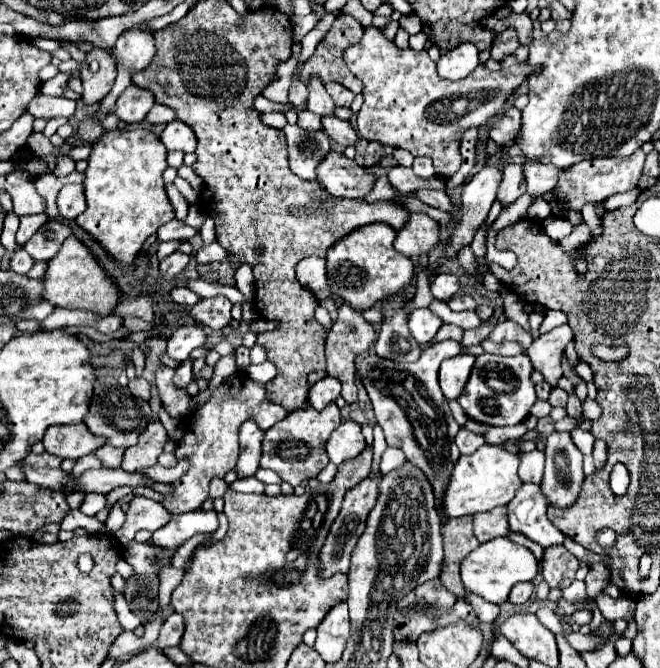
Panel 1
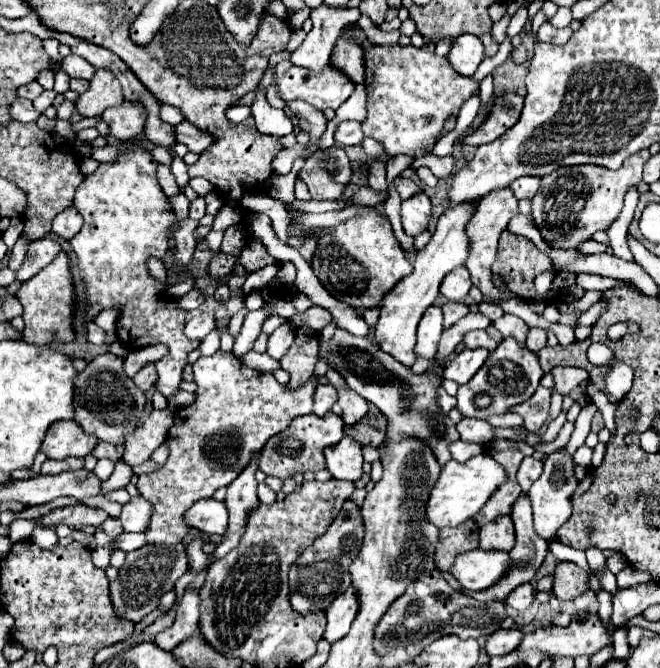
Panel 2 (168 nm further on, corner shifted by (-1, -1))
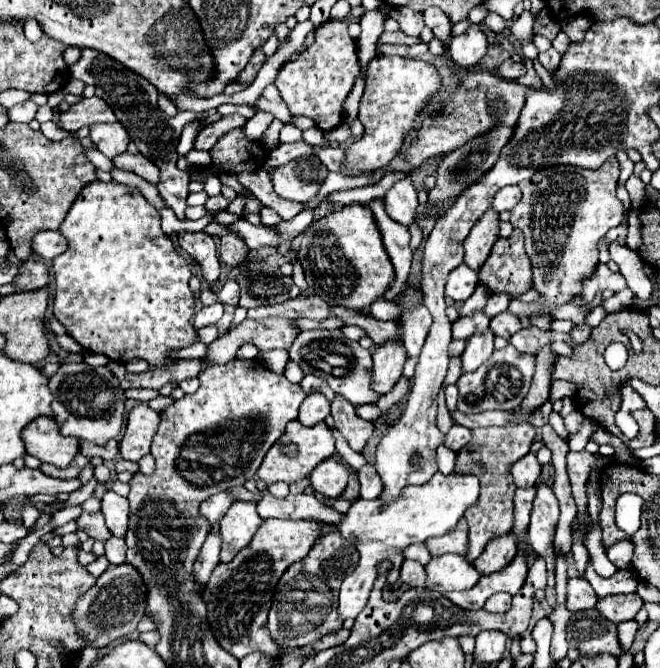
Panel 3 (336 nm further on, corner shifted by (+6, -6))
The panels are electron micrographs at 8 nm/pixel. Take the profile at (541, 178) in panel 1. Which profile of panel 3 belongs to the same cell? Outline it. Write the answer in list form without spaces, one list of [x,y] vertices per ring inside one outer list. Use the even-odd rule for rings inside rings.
[[[509,185],[509,187],[503,187],[495,195],[493,209],[495,211],[511,211],[519,201],[521,201],[521,189],[519,189],[519,185]]]

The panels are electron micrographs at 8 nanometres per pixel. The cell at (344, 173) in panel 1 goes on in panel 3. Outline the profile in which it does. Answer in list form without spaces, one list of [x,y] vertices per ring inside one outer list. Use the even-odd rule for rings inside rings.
[[[317,155],[299,157],[287,165],[277,167],[273,173],[275,193],[289,201],[307,203],[319,195],[319,189],[327,177],[329,169],[321,163]]]

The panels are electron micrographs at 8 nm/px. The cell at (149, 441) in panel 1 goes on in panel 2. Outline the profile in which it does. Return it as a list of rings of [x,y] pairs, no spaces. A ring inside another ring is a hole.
[[[152,410],[148,418],[126,436],[124,456],[122,460],[128,466],[138,466],[146,462],[152,452],[164,442],[168,430],[172,426],[172,410]]]

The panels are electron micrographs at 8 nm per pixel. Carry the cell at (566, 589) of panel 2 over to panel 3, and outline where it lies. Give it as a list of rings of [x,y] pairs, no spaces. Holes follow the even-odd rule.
[[[573,577],[567,581],[567,609],[569,611],[593,609],[595,603],[597,603],[597,595],[587,579]]]

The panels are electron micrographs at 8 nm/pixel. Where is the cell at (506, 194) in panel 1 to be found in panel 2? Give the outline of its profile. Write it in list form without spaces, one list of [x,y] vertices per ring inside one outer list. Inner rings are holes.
[[[510,188],[504,190],[496,190],[496,194],[488,194],[488,198],[484,198],[484,202],[480,202],[476,214],[470,218],[470,222],[466,224],[466,234],[470,240],[470,252],[468,252],[468,260],[466,260],[466,268],[472,274],[472,284],[486,294],[488,298],[492,298],[494,302],[502,302],[506,300],[506,296],[494,286],[492,282],[492,264],[496,258],[496,246],[498,246],[498,238],[500,234],[506,230],[506,224],[518,214],[518,200],[514,198]]]

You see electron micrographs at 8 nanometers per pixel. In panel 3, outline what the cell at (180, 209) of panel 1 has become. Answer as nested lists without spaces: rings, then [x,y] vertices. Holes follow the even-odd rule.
[[[125,151],[113,159],[113,165],[119,167],[119,169],[125,169],[125,171],[131,171],[139,177],[143,177],[147,183],[151,185],[157,185],[157,179],[159,179],[159,169],[155,163],[151,163],[147,157],[143,157],[141,153],[137,155],[131,155],[131,153]]]

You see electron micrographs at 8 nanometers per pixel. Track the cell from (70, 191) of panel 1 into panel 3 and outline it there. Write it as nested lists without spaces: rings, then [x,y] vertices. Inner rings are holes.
[[[39,231],[33,239],[33,251],[43,261],[53,261],[65,249],[67,249],[67,243],[65,243],[65,237],[61,235],[61,231]]]

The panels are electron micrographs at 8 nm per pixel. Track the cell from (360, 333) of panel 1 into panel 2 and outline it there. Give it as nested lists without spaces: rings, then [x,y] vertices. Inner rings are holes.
[[[330,368],[326,378],[338,390],[338,404],[342,408],[344,424],[354,426],[356,422],[360,422],[368,414],[368,402],[362,400],[358,394],[352,394],[352,390],[348,390],[346,382],[340,378],[340,374],[336,374],[336,370]]]

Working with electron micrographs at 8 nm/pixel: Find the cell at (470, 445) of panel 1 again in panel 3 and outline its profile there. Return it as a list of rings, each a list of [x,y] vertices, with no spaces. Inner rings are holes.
[[[441,445],[439,449],[437,449],[437,463],[439,463],[439,471],[441,473],[453,473],[453,469],[455,469],[455,459],[457,459],[457,453],[455,451],[451,451],[451,449],[447,449],[445,445]]]

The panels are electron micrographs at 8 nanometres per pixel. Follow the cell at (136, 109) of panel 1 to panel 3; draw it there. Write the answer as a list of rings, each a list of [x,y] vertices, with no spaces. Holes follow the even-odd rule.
[[[95,123],[91,127],[91,139],[97,149],[109,159],[127,151],[129,145],[129,135],[121,123]]]

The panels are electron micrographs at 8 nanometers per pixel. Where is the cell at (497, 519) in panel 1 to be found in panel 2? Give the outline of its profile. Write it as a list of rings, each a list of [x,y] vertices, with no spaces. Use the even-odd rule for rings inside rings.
[[[510,516],[496,518],[496,522],[490,522],[488,526],[480,528],[480,548],[482,550],[510,552],[514,544],[516,544],[516,536],[514,536],[514,524]]]

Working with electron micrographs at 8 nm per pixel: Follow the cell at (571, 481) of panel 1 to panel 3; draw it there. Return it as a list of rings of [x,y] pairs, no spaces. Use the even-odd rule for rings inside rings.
[[[539,483],[537,495],[533,501],[533,511],[531,511],[531,523],[527,531],[527,539],[533,547],[533,551],[543,557],[547,566],[547,587],[555,586],[555,557],[553,548],[553,535],[555,535],[555,525],[559,519],[559,503],[553,493],[553,487],[547,483]]]

